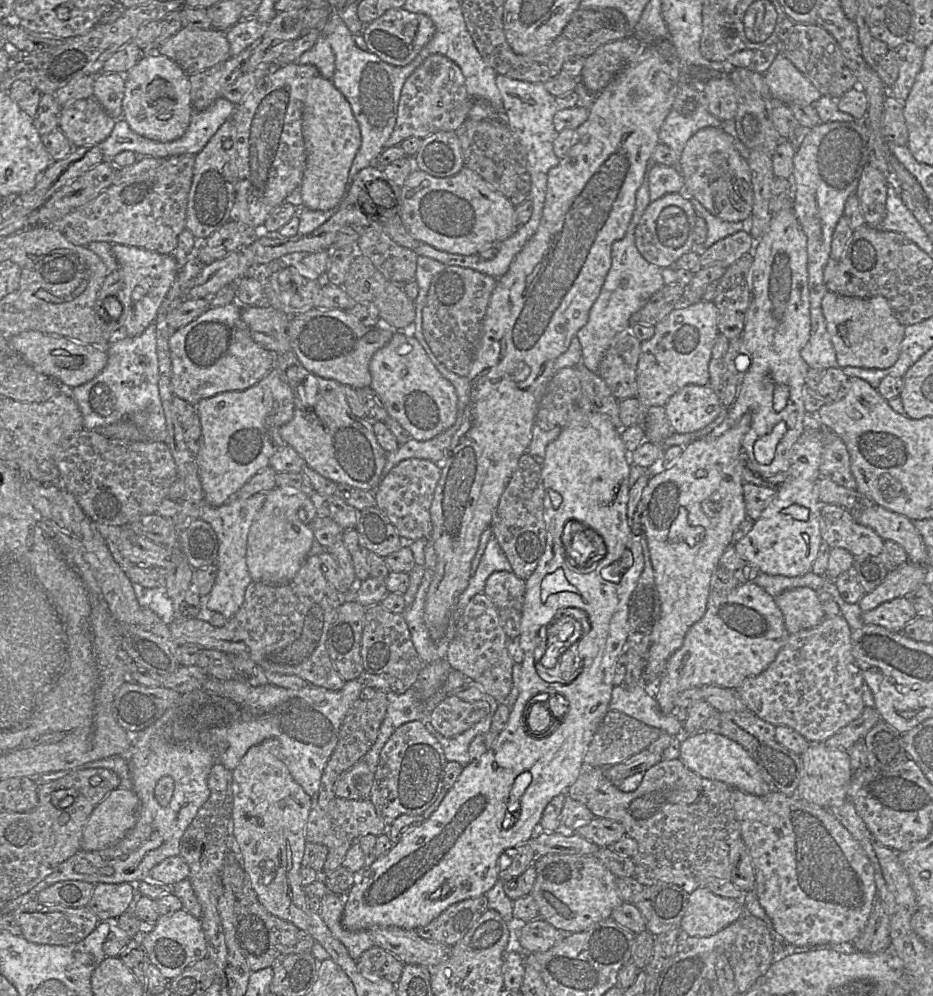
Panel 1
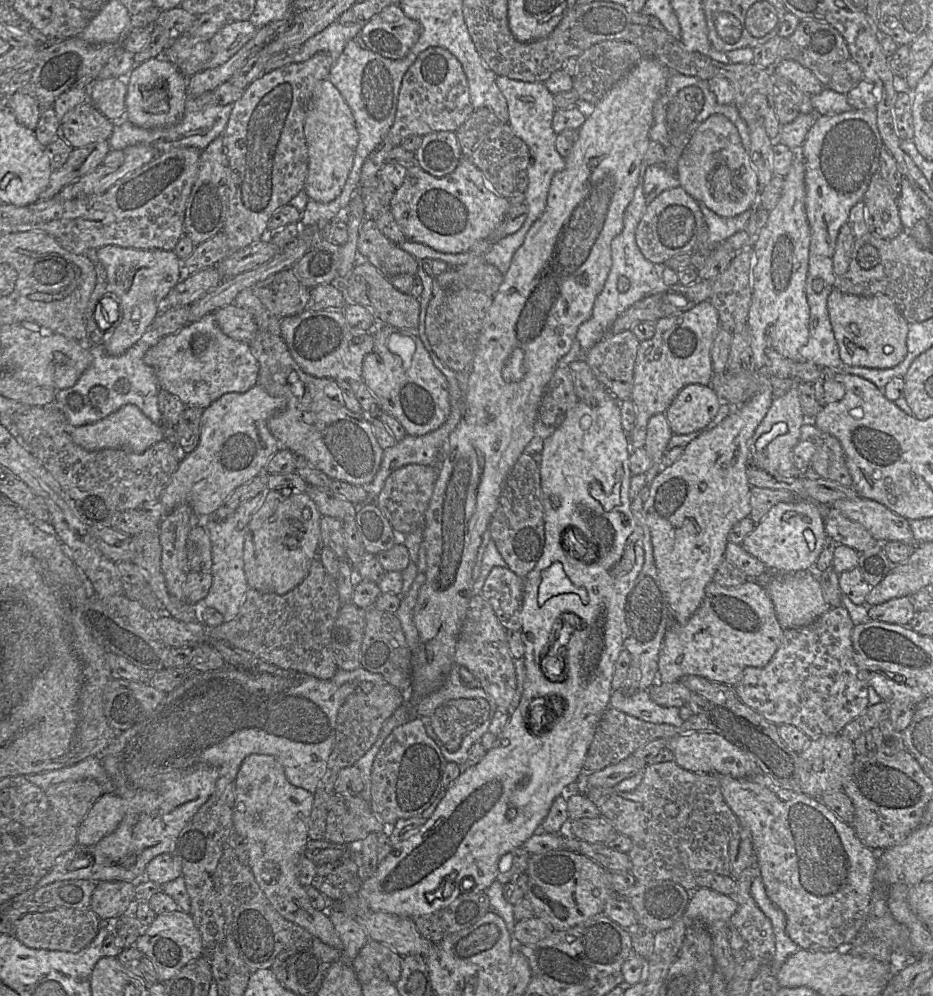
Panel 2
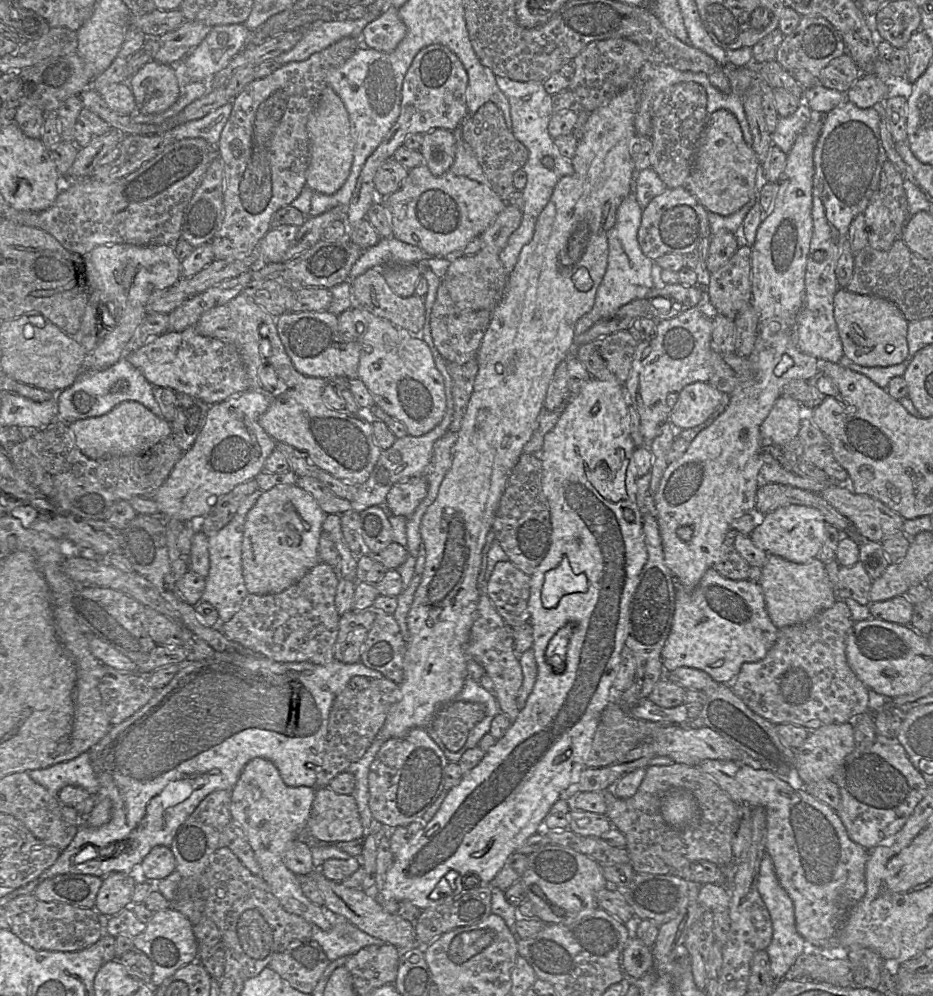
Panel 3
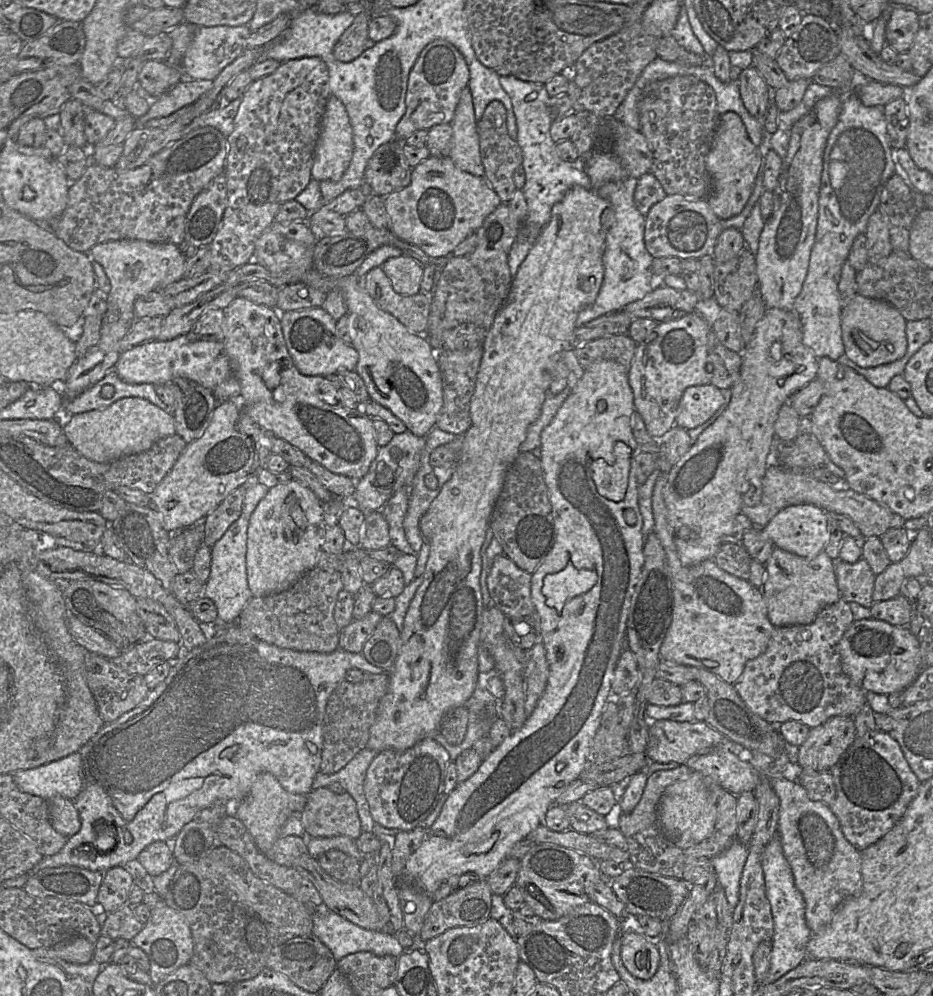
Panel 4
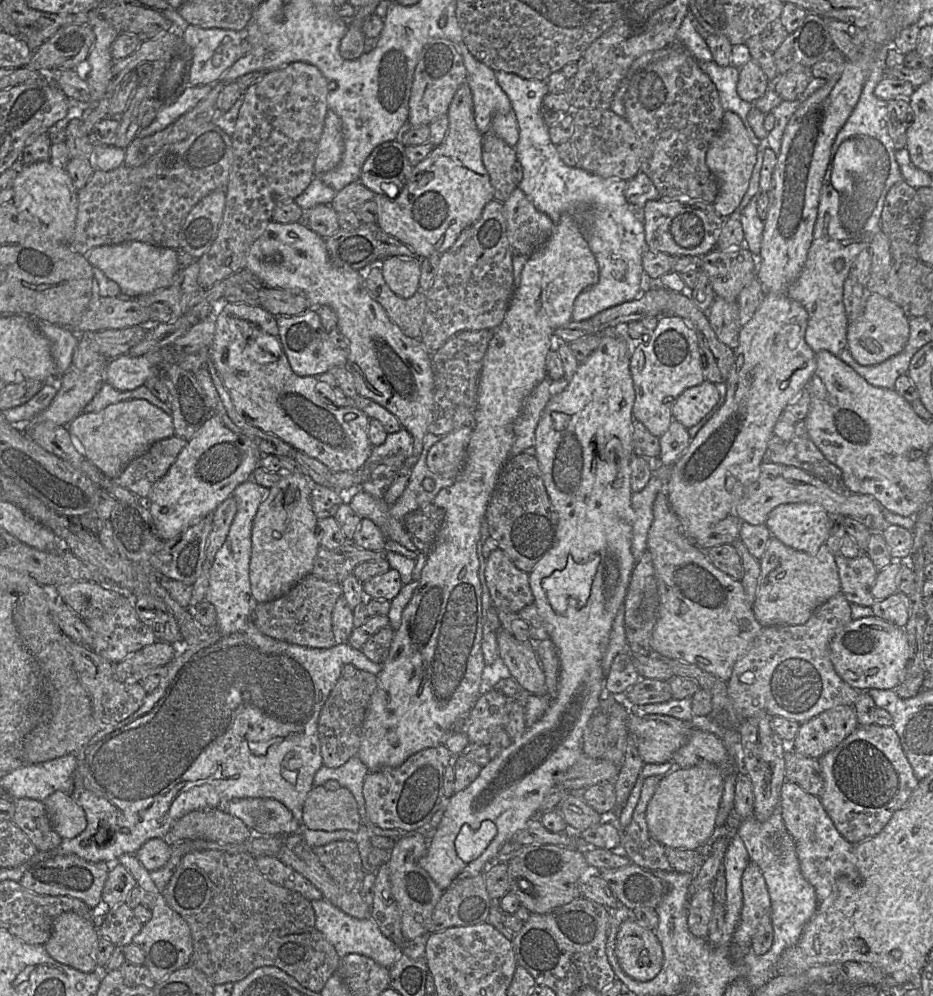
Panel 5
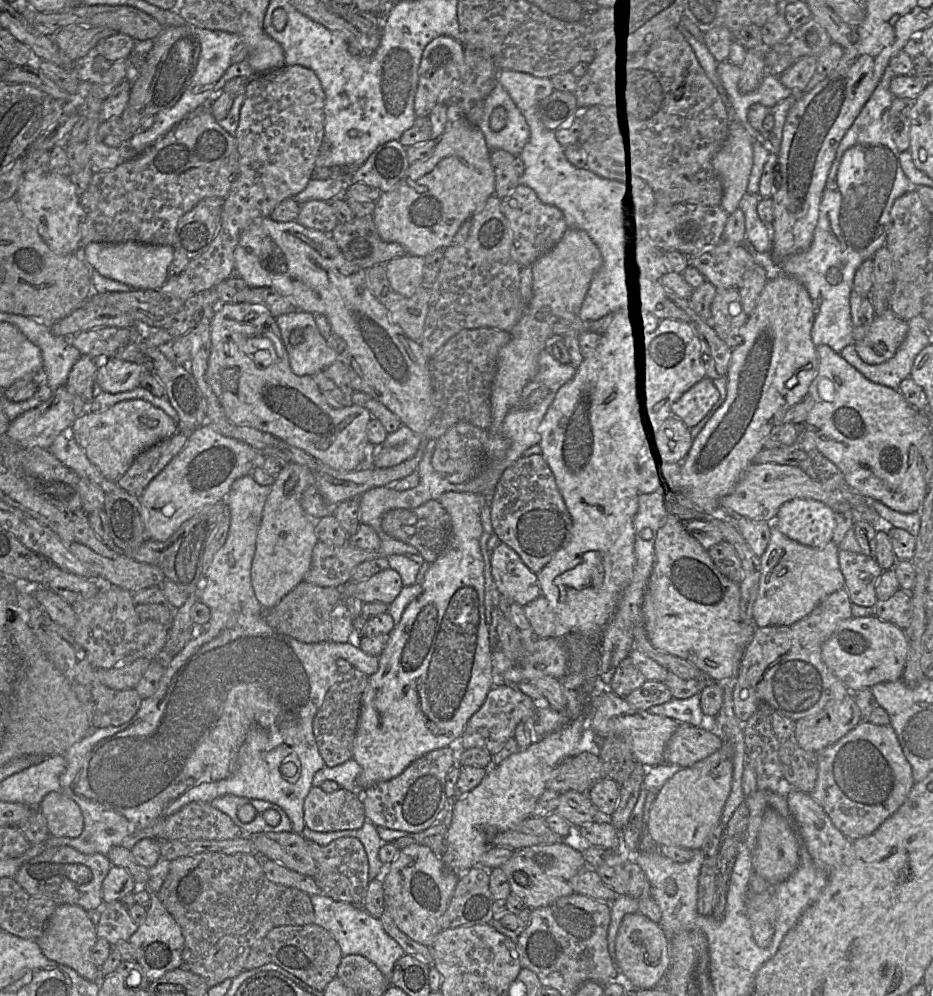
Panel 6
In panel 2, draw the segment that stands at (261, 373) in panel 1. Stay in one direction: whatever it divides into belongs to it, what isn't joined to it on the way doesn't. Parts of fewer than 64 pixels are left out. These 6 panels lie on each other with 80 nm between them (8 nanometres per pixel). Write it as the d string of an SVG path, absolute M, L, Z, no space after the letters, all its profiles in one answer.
M214 313L161 338L147 350L144 362L154 369L161 389L177 396L186 406L203 409L226 393L246 392L257 383L259 374L249 344L225 335Z

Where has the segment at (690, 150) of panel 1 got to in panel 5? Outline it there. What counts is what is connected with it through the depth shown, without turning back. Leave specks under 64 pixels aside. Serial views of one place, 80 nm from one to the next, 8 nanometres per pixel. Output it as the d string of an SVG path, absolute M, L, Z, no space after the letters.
M725 111L722 128L711 143L706 154L707 166L719 186L713 206L722 218L728 218L741 204L749 187L753 168L756 163L756 156L757 147L751 141L741 118L732 111Z

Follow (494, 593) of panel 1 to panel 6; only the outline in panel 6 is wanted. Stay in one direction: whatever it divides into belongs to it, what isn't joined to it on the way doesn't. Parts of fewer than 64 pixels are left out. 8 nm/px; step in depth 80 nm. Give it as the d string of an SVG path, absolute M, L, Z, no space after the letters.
M503 542L491 552L491 572L497 593L513 599L521 606L541 595L537 575Z

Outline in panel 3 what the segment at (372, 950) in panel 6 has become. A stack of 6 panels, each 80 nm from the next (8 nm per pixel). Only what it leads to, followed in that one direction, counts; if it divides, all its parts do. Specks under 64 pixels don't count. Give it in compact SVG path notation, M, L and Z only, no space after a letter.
M330 915L332 928L324 931L313 926L311 937L320 944L330 961L351 956L366 946L388 944L363 932L345 917Z

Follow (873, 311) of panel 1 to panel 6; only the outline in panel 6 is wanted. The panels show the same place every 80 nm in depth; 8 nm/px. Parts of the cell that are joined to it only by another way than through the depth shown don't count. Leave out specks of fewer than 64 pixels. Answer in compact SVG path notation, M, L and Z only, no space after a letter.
M887 309L875 316L864 338L853 344L865 363L881 364L893 357L907 332L907 321Z

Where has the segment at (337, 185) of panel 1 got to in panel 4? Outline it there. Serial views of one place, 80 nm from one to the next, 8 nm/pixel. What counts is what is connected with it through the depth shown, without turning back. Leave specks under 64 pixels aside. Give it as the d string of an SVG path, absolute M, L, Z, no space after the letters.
M334 95L328 98L314 151L312 179L339 181L353 155L353 131L343 103Z

